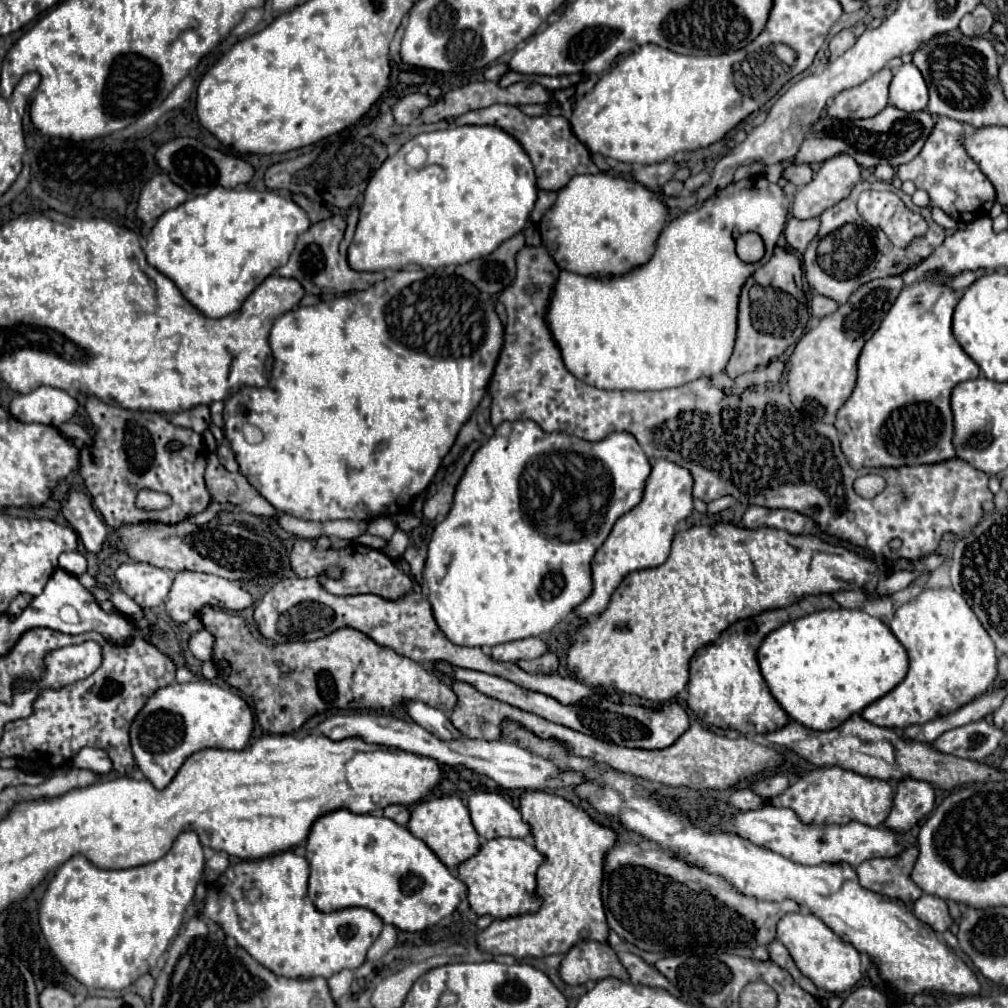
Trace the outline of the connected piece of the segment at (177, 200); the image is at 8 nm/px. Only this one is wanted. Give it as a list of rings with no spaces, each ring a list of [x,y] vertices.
[[[163,173],[151,177],[147,185],[141,189],[139,205],[137,205],[137,217],[143,223],[151,223],[159,219],[167,209],[173,209],[175,205],[181,205],[187,199],[187,193],[179,189],[173,181],[167,181]]]

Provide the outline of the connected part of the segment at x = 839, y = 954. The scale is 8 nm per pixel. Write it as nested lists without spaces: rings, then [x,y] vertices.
[[[789,913],[777,923],[777,939],[787,947],[797,969],[809,977],[817,989],[829,993],[849,991],[861,979],[861,959],[859,951],[835,935],[819,917],[813,913]]]

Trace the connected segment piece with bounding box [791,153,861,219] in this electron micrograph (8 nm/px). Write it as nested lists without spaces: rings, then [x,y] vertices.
[[[835,155],[825,161],[813,181],[795,193],[791,215],[795,219],[819,217],[825,209],[845,199],[861,179],[861,167],[853,157]]]

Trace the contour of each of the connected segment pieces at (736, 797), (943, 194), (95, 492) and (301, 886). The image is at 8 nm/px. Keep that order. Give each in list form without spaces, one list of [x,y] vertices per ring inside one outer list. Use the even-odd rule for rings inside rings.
[[[737,789],[733,791],[729,803],[739,809],[739,811],[753,811],[753,809],[761,809],[765,805],[769,805],[769,799],[759,797],[755,791],[751,789]]]
[[[953,119],[937,121],[935,133],[931,133],[921,153],[897,169],[897,177],[901,181],[909,179],[917,189],[923,189],[929,195],[929,207],[943,209],[957,223],[967,223],[989,215],[995,203],[995,189],[991,181],[987,181],[971,157],[963,153],[963,145],[959,145],[959,133],[963,133],[963,129],[965,127]]]
[[[89,397],[85,409],[97,433],[91,445],[83,447],[79,453],[79,475],[109,527],[117,529],[123,523],[147,521],[173,525],[201,513],[211,503],[203,481],[207,449],[201,435],[193,429],[175,427],[159,413],[153,413],[153,423],[145,419],[145,413],[141,413],[141,421],[137,421],[135,411],[95,401],[95,397]],[[171,441],[179,445],[175,453],[169,449]],[[141,489],[167,493],[173,497],[173,505],[163,511],[141,511],[135,507],[135,497]]]
[[[291,851],[279,853],[279,855],[271,855],[259,861],[249,863],[249,873],[241,875],[243,863],[239,863],[239,867],[229,867],[223,873],[223,879],[219,877],[217,883],[207,891],[207,901],[205,901],[205,909],[203,915],[209,917],[215,923],[223,925],[223,931],[231,937],[237,939],[239,945],[243,945],[243,949],[247,949],[247,953],[257,959],[261,965],[265,965],[267,969],[271,969],[275,975],[283,975],[283,977],[323,977],[329,979],[331,975],[343,971],[343,969],[357,969],[367,955],[367,949],[373,945],[373,941],[379,937],[381,929],[383,929],[383,921],[379,917],[375,917],[375,913],[371,913],[369,909],[363,907],[349,907],[349,909],[341,909],[335,913],[321,913],[315,909],[315,905],[311,903],[311,899],[307,897],[307,879],[309,879],[309,865],[305,857],[299,857]],[[247,889],[259,889],[259,897],[253,903],[235,903],[239,899],[245,899]]]

